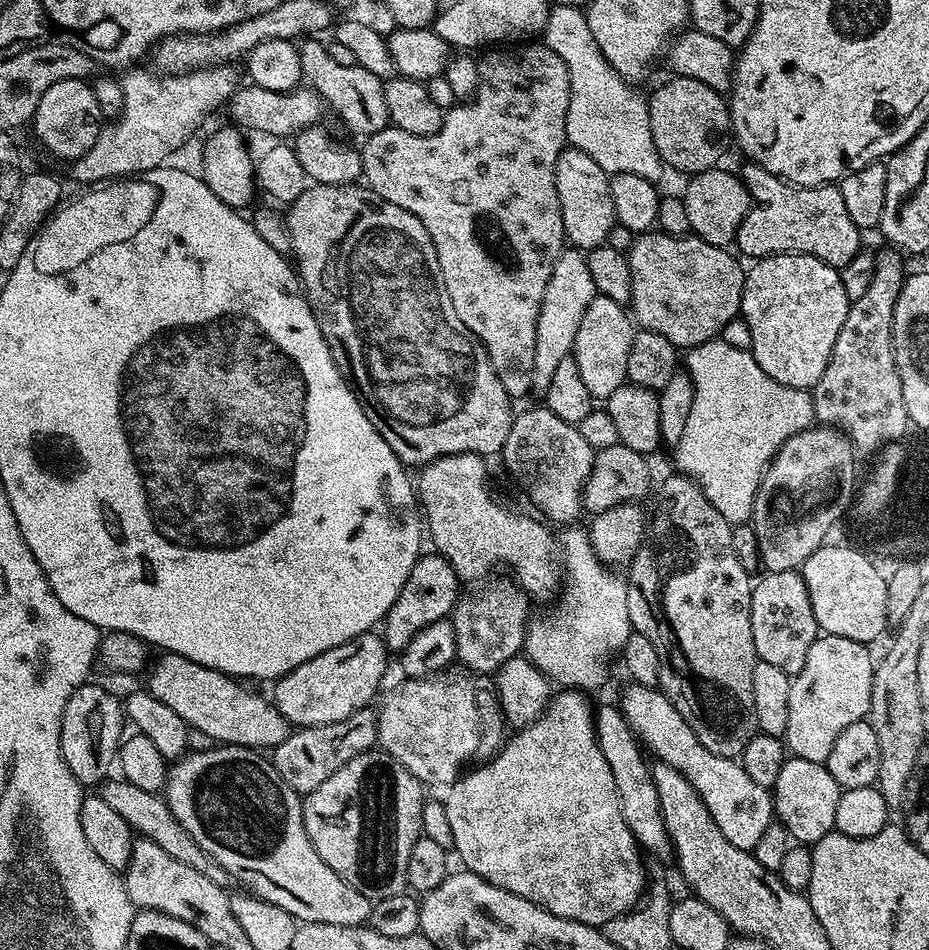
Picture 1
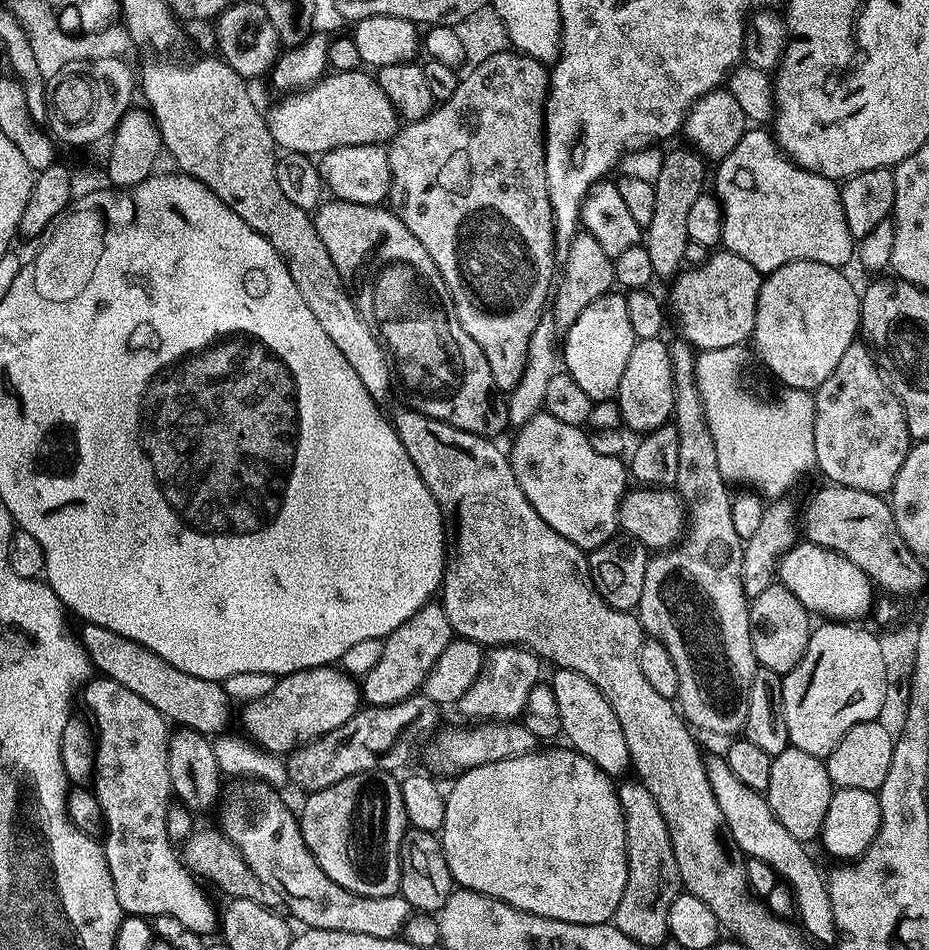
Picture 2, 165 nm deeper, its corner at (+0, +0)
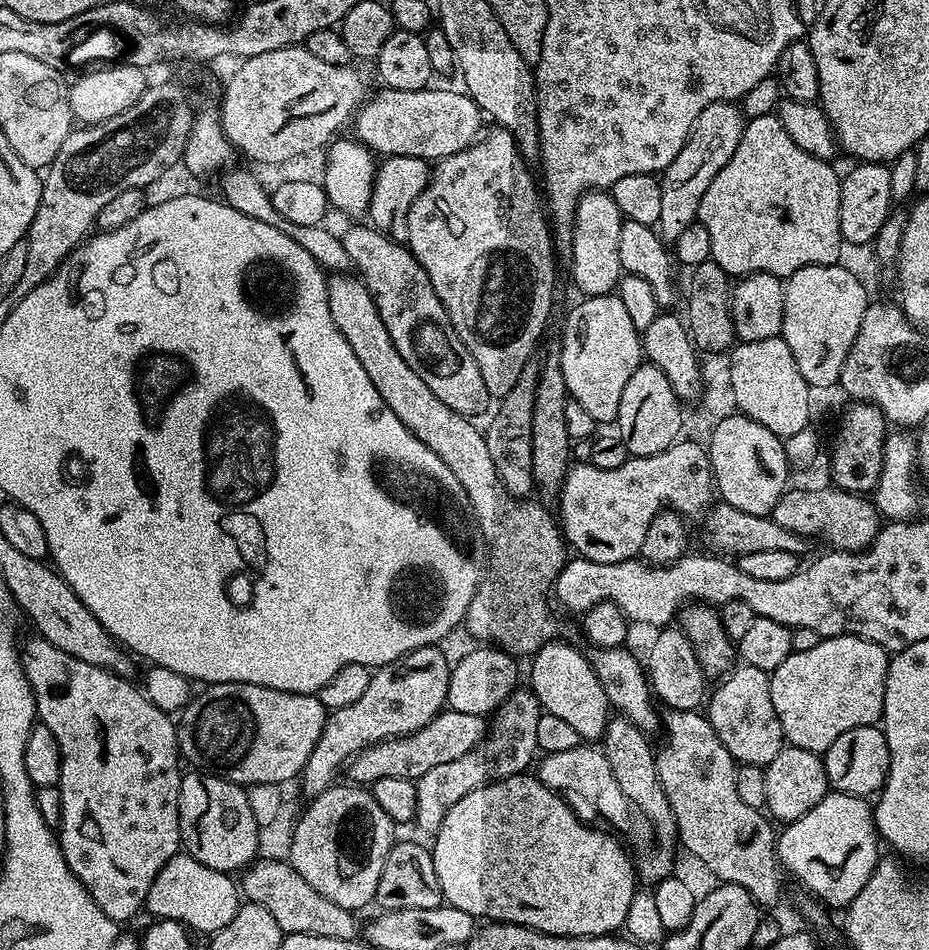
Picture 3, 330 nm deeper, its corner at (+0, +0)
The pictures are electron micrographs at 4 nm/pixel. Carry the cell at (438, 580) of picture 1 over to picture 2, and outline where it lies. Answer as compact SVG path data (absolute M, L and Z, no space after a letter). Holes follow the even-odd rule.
M429 602L406 623L398 626L389 636L384 637L379 645L380 657L376 665L362 679L362 700L365 705L381 708L387 704L397 704L417 695L424 687L426 674L438 662L442 650L454 638L450 622L446 618L443 603Z

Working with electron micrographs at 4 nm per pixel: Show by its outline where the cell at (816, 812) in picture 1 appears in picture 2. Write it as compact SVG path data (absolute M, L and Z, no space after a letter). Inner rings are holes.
M791 746L782 750L782 754L772 757L770 786L766 793L768 805L774 818L801 842L815 841L819 837L826 822L826 810L830 810L833 791L828 765L821 757Z

